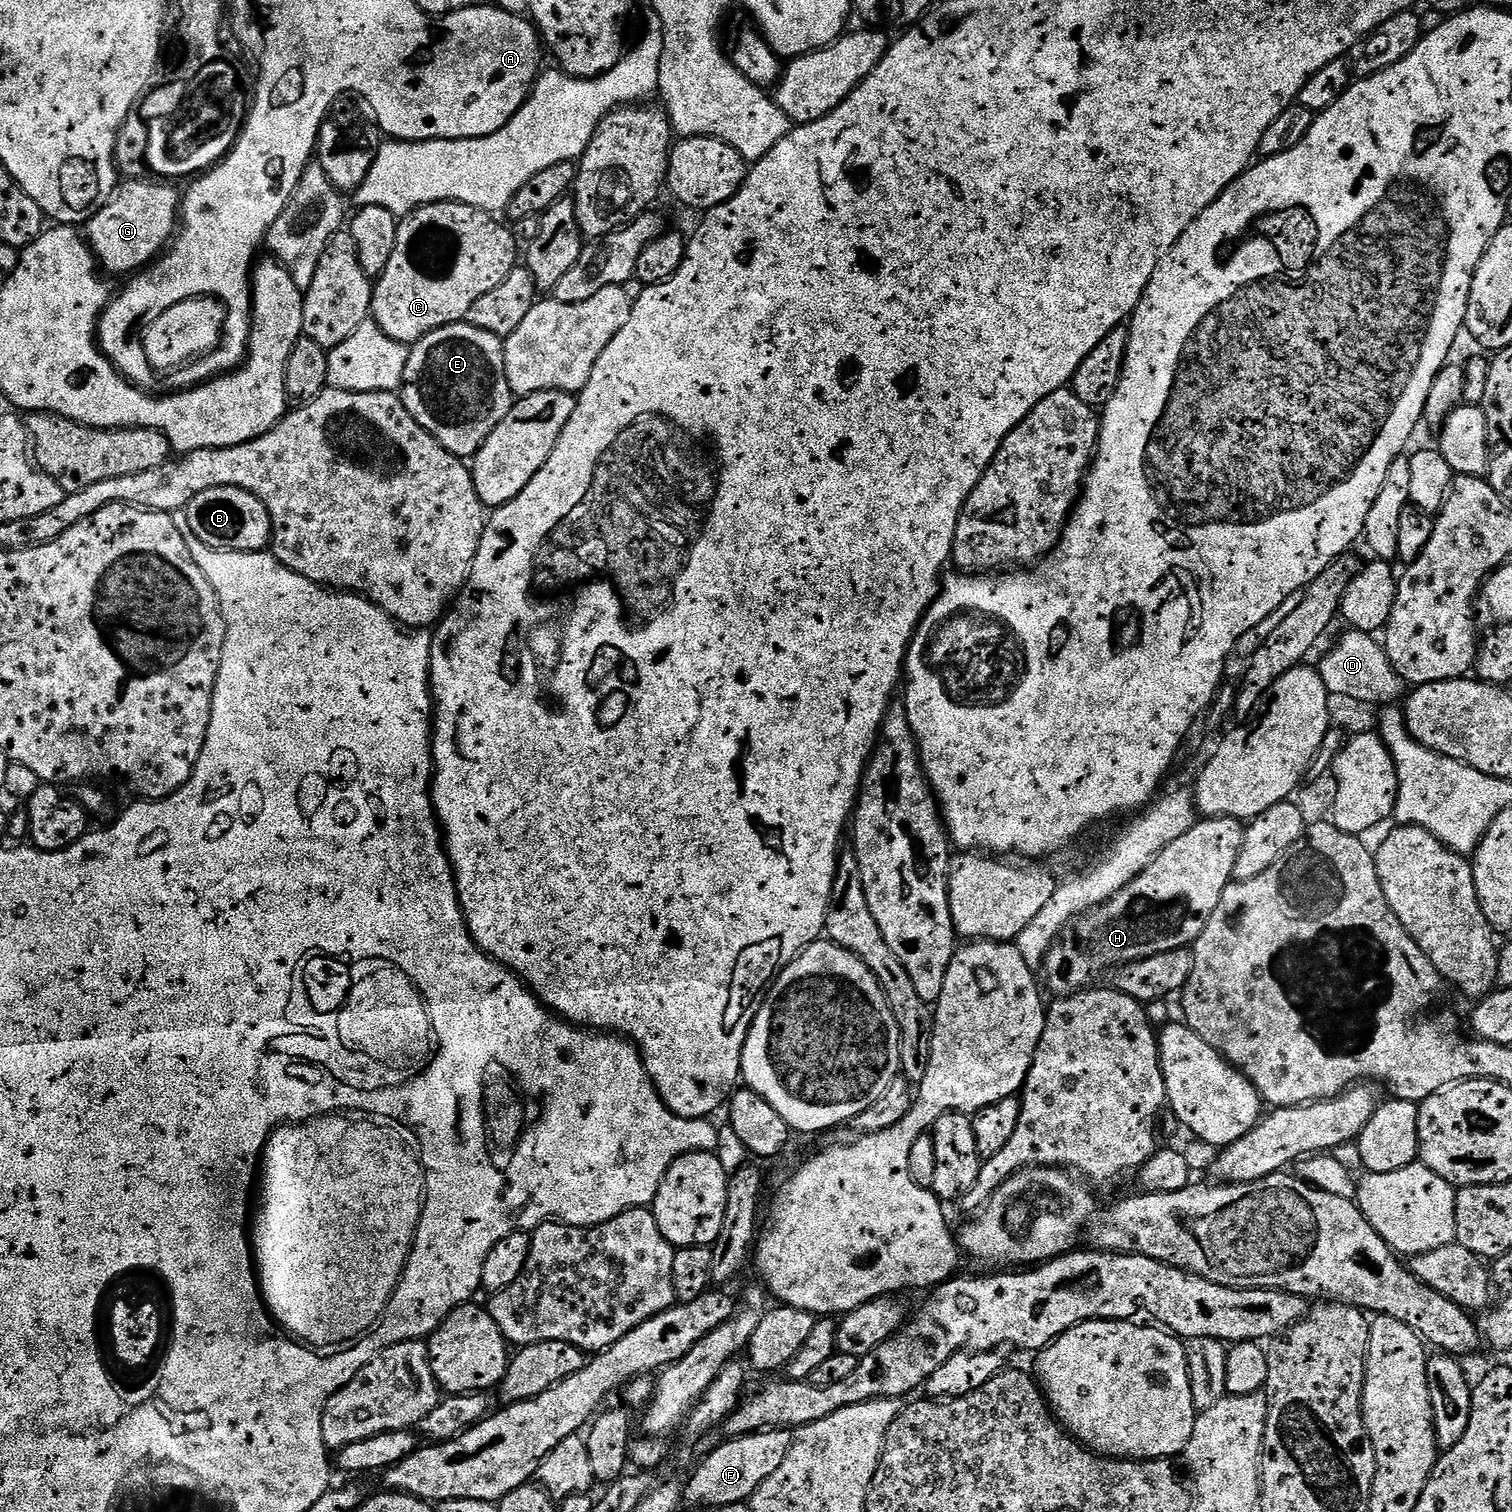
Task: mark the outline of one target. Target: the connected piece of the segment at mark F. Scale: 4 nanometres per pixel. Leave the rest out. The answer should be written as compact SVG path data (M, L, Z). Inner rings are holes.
M765 1430L752 1432L748 1436L733 1436L717 1443L716 1447L703 1457L704 1461L693 1470L688 1484L686 1480L683 1485L683 1503L687 1506L689 1504L692 1508L722 1510L731 1504L743 1504L751 1501L752 1495L758 1490L758 1486L762 1486L762 1482L766 1482L766 1478L770 1478L770 1474L774 1474L774 1470L778 1470L778 1466L782 1466L782 1458L786 1458L792 1445L792 1438L793 1433L788 1430Z

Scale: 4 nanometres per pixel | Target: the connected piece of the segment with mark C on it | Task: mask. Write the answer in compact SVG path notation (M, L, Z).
M453 200L427 204L408 213L399 221L398 242L394 242L390 263L386 270L382 270L372 289L371 319L382 326L390 338L409 346L442 326L461 323L467 317L470 306L474 306L482 294L490 294L490 290L499 286L506 274L518 266L516 233L501 220L491 212Z

